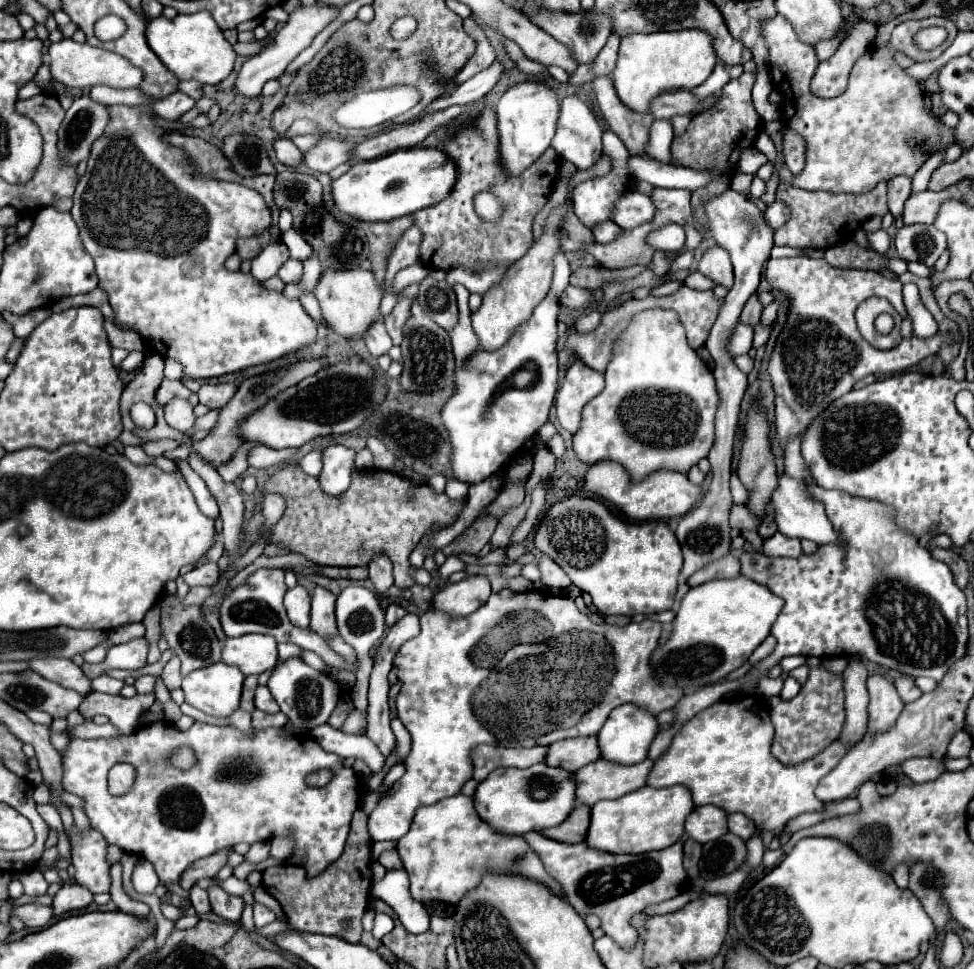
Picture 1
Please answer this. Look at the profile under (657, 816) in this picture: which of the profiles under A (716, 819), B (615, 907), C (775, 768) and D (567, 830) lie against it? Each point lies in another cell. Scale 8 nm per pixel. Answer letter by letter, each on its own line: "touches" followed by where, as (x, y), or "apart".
A: touches (685, 821)
B: touches (629, 853)
C: touches (674, 785)
D: touches (589, 824)

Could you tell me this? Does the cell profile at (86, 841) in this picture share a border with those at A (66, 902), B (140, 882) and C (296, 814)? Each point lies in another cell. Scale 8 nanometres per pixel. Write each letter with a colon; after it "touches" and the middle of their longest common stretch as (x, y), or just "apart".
A: touches (84, 886)
B: apart
C: touches (101, 835)

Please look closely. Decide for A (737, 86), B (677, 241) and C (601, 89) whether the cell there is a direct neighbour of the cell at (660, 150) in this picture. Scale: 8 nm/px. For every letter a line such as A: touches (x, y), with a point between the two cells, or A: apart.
A: touches (670, 150)
B: apart
C: touches (646, 138)

